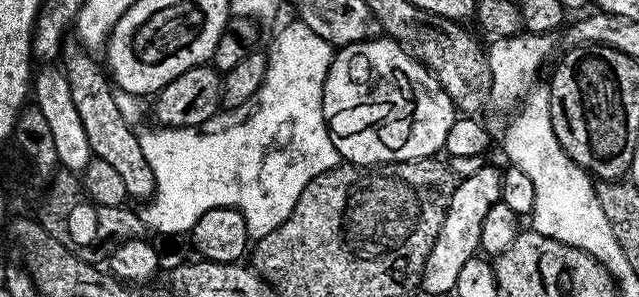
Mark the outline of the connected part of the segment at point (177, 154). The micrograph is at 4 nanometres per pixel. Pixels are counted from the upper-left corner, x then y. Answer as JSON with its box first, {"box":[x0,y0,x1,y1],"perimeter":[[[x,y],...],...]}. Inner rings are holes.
{"box":[140,21,339,239],"perimeter":[[[292,21],[274,36],[273,43],[267,47],[273,57],[268,59],[266,74],[245,119],[228,122],[224,116],[218,116],[212,122],[191,128],[167,126],[140,131],[143,156],[147,156],[147,164],[151,164],[151,172],[157,181],[157,193],[151,199],[153,207],[143,214],[152,229],[154,226],[161,234],[188,235],[203,212],[211,212],[211,208],[232,208],[243,216],[250,239],[262,238],[267,236],[267,232],[275,232],[275,228],[291,216],[303,188],[307,188],[312,178],[338,165],[339,155],[323,116],[323,88],[335,48],[323,40],[323,36],[315,36],[307,23]],[[272,157],[277,158],[277,178],[269,178],[273,174]]]}

